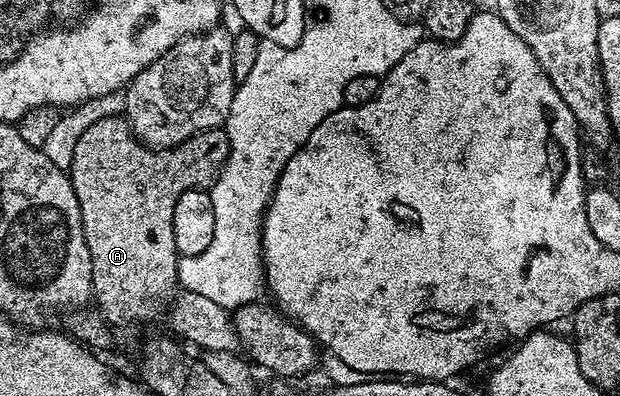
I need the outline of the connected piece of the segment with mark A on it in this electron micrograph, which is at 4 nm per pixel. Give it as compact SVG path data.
M110 116L94 123L78 139L70 176L74 195L78 195L78 207L82 211L84 242L90 251L94 305L109 326L156 321L159 317L161 320L166 299L171 298L178 289L174 207L178 207L178 199L182 199L186 191L211 190L224 169L229 151L228 134L223 128L196 133L173 149L151 149L133 135L132 128L123 116Z

